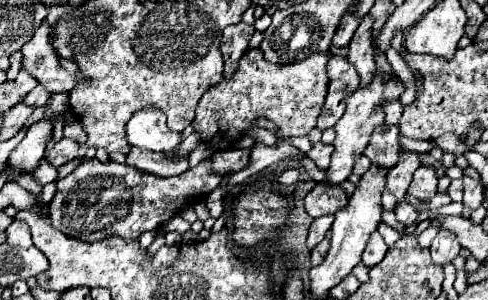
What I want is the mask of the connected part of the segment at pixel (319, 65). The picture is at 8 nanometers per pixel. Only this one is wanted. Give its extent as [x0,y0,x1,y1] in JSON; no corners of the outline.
[192,49,328,151]

